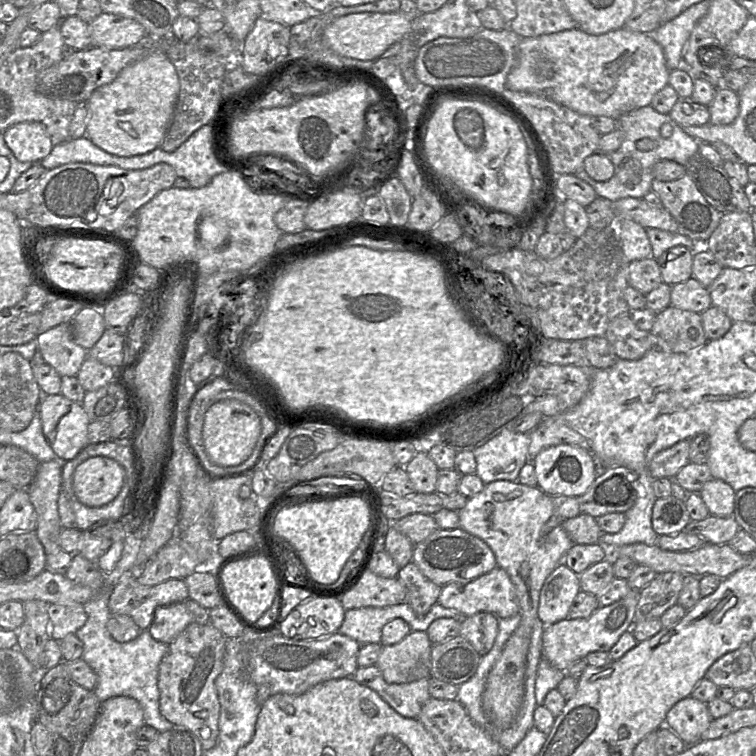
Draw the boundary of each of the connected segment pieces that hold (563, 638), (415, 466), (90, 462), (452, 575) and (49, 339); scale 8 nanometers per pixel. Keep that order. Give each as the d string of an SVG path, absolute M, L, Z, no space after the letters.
M631 589L625 597L611 605L600 606L588 618L566 618L547 625L542 635L542 657L555 668L566 671L570 665L585 659L591 652L609 652L634 621L638 601L639 591Z
M419 447L414 457L404 466L415 492L436 492L438 467L428 456L426 449Z
M94 456L80 463L72 477L76 498L88 507L111 502L124 484L124 469L115 460Z
M439 528L434 531L414 546L412 562L425 577L439 586L445 586L448 583L468 583L497 566L491 548L482 539L461 528Z
M61 323L37 337L38 350L45 363L52 366L60 377L76 376L88 351L75 342L73 323Z

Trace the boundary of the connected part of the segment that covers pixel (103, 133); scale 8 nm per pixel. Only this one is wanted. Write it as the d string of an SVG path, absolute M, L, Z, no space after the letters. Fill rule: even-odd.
M164 52L126 66L110 83L95 89L89 98L86 136L105 152L130 157L160 147L173 119L180 90L176 69Z

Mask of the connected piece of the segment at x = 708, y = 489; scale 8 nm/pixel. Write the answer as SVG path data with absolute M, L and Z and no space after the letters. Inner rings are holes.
M711 478L703 484L698 493L711 515L729 517L734 513L736 492L726 482Z

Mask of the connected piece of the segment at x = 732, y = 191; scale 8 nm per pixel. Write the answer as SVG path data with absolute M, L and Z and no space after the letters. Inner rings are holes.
M698 153L689 159L686 173L703 197L721 213L751 211L744 187L727 174L723 165L716 165Z

